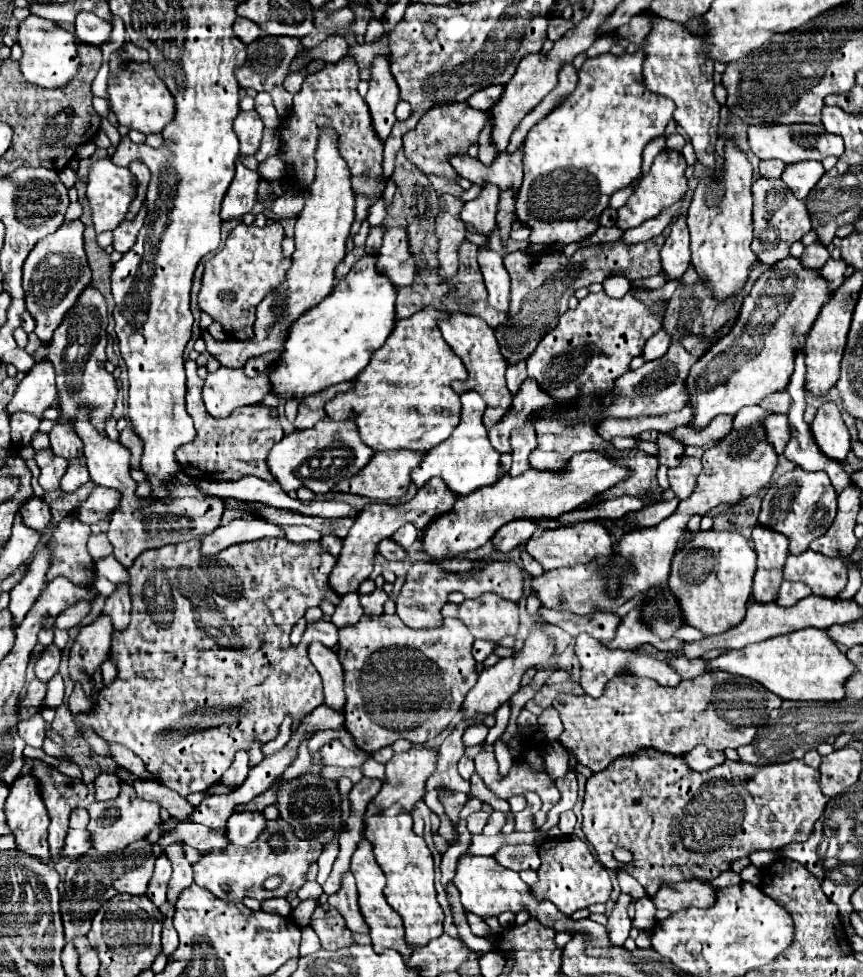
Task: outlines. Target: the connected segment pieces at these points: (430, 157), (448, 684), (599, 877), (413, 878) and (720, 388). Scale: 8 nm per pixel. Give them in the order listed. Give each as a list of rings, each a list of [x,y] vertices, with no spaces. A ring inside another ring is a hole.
[[[466,101],[436,105],[420,117],[420,123],[416,125],[414,131],[408,131],[408,135],[404,135],[404,153],[424,175],[438,175],[450,181],[458,181],[460,175],[452,167],[450,157],[466,155],[468,147],[478,143],[486,121],[488,121],[488,113],[480,109],[472,109]]]
[[[362,615],[356,625],[342,627],[338,637],[338,657],[348,687],[344,727],[354,737],[356,747],[366,753],[376,753],[400,737],[412,743],[426,743],[436,737],[448,727],[478,679],[472,657],[472,643],[476,639],[468,635],[468,629],[458,619],[448,619],[444,629],[426,633],[404,627],[398,615]],[[400,647],[412,647],[412,651],[400,651]],[[364,675],[368,675],[372,703],[380,707],[380,719],[384,719],[384,723],[376,723],[372,711],[368,711]]]
[[[570,835],[570,837],[560,837],[560,839],[546,839],[538,847],[542,865],[538,869],[540,881],[532,885],[532,891],[540,895],[542,899],[550,899],[564,915],[572,915],[576,909],[590,907],[592,903],[608,901],[612,893],[612,881],[608,875],[608,869],[594,859],[590,853],[588,845]]]
[[[410,813],[396,815],[396,817],[368,817],[366,821],[366,839],[374,847],[374,857],[382,871],[386,873],[386,901],[394,911],[398,911],[404,919],[406,929],[406,943],[412,949],[424,947],[430,939],[442,935],[442,921],[444,911],[440,903],[436,901],[436,889],[434,889],[434,861],[432,853],[422,837],[418,837],[412,831],[412,817]]]
[[[798,257],[782,259],[772,271],[766,271],[758,283],[752,287],[750,295],[744,299],[742,309],[730,327],[730,331],[720,337],[690,369],[686,379],[686,393],[690,397],[690,407],[694,409],[694,419],[688,427],[704,429],[716,415],[734,415],[744,405],[758,405],[764,397],[780,393],[788,387],[788,379],[794,371],[794,359],[804,347],[804,339],[812,329],[820,309],[830,299],[830,283],[820,269],[808,269]]]

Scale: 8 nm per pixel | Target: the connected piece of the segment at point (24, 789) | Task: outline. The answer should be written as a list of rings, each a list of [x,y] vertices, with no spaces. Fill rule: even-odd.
[[[24,771],[10,787],[10,795],[6,799],[6,817],[8,817],[8,827],[16,835],[16,847],[22,851],[28,851],[30,855],[36,855],[44,861],[48,861],[50,851],[48,851],[48,811],[42,801],[40,793],[40,783],[32,775],[32,771]]]

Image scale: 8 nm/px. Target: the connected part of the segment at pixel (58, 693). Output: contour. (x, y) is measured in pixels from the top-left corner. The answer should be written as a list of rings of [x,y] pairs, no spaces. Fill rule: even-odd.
[[[57,672],[50,681],[48,681],[48,693],[46,693],[46,701],[44,705],[46,707],[58,707],[62,703],[62,695],[64,695],[64,683],[62,683],[62,677]]]

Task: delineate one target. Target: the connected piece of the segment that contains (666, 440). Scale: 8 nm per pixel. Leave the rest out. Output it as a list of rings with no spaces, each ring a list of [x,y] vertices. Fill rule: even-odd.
[[[660,433],[656,439],[656,445],[658,445],[656,459],[660,465],[666,465],[666,467],[680,465],[682,457],[684,457],[684,449],[686,449],[686,445],[680,439],[672,437],[670,433]]]

